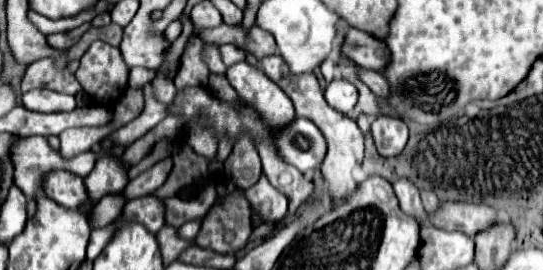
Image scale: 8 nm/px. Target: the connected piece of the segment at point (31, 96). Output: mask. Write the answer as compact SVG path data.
M33 89L21 95L21 103L25 109L39 113L69 112L77 107L73 95L49 91L49 89Z

